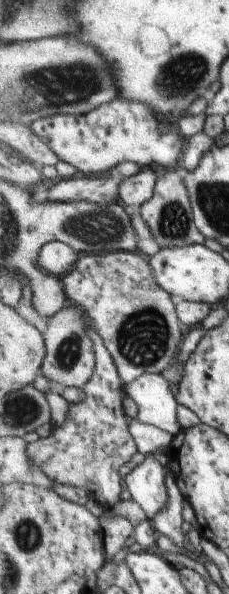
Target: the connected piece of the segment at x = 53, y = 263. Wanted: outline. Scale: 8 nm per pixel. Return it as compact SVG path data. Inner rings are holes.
M56 240L44 245L37 261L42 271L63 279L74 269L80 257L81 253Z

